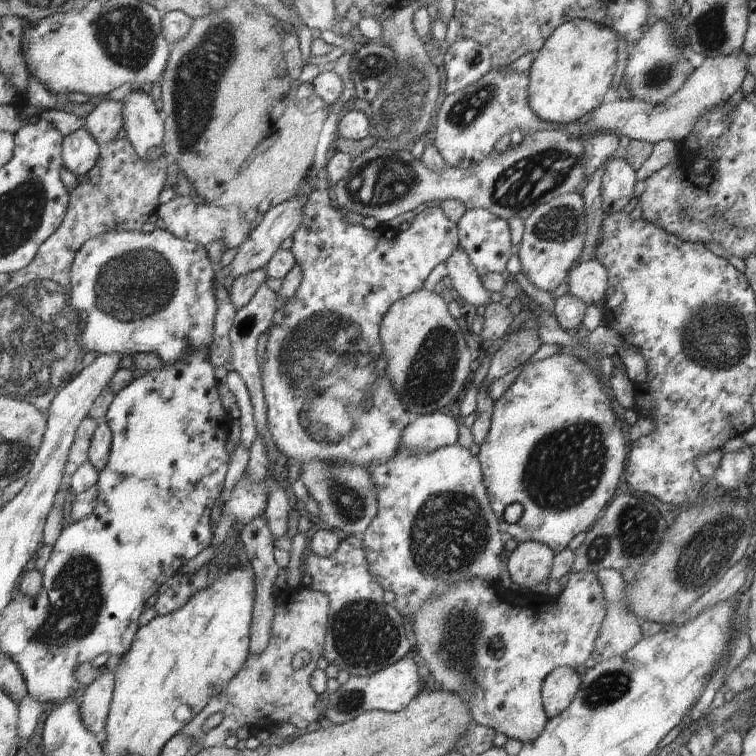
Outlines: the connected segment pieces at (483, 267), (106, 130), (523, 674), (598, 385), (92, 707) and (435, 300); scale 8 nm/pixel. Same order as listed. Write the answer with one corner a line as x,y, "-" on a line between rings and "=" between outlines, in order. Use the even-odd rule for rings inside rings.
467,209
466,214
457,222
459,234
459,248
462,248
472,266
480,276
490,274
490,272
504,272
506,264
512,256
512,241
510,240
510,226
503,218
494,216
492,212
484,209
=
102,99
100,104
90,112
84,128
101,146
112,142
124,128
123,104
120,101
=
570,572
565,589
556,596
547,593
546,598
511,592
499,582
490,584
480,578
460,580
450,584
442,596
430,596
416,612
412,622
416,636
413,655
424,663
442,689
466,700
468,714
476,725
491,728
522,744
534,742
548,722
541,699
542,682
552,670
563,666
574,669
592,656
606,606
598,577
590,572
=
554,355
542,360
532,360
521,366
514,382
508,390
502,394
494,405
494,412
490,422
490,430
486,440
480,444
480,452
477,455
479,468
482,469
483,482
486,492
489,494
489,501
498,518
498,526
502,533
509,534
517,542
541,542
546,544
552,552
560,552
568,547
569,542
580,532
586,532
598,519
598,514
612,502
614,492
624,484
623,474
627,462
626,441
621,429
621,420
616,418
610,406
610,397
604,392
601,376
594,374
588,364
584,364
578,356
-
519,503
523,506
523,513
516,523
508,523
504,520
504,510
510,504
=
104,671
104,674
89,682
79,700
82,722
92,734
99,738
106,728
107,716
113,698
114,680
113,672
=
422,288
394,302
380,322
386,376
412,416
441,411
444,406
457,402
464,392
464,382
478,348
462,333
456,321
439,294

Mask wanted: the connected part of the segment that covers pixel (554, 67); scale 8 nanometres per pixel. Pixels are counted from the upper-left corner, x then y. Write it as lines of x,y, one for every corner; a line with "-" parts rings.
576,18
564,22
536,52
530,68
528,102
542,120
555,124
576,122
602,105
618,62
619,33
602,22

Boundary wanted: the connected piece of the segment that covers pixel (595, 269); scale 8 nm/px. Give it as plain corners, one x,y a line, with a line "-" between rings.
595,258
582,261
569,271
565,283
568,286
566,294
572,294
590,306
606,296
608,270

